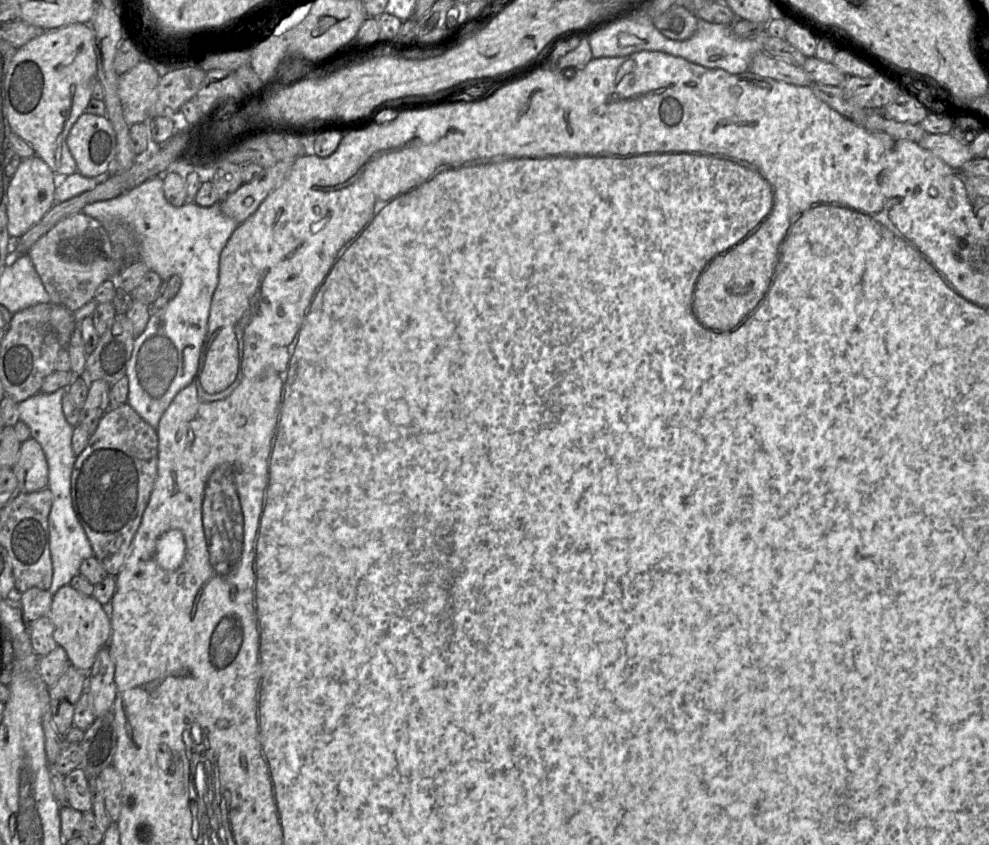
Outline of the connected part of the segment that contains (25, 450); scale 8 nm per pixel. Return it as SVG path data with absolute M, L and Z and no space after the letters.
M29 438L22 442L13 471L19 492L32 493L48 488L48 463L41 445Z

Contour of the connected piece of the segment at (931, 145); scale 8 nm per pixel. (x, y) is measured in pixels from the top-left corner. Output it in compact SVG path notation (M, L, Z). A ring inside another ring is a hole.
M926 133L918 144L930 150L954 169L961 169L966 162L973 158L969 145L964 145L951 136L950 133Z

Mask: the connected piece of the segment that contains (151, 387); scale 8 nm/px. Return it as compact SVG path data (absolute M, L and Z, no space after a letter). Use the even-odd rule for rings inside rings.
M163 175L149 178L115 198L88 204L82 212L103 224L127 226L135 238L137 258L143 261L149 270L156 272L163 281L174 275L181 278L178 293L166 306L151 314L145 330L136 337L125 374L128 378L127 403L157 430L163 413L197 372L208 331L211 301L219 281L220 254L239 224L221 211L219 203L210 207L199 206L194 201L187 201L180 207L171 205L164 195Z

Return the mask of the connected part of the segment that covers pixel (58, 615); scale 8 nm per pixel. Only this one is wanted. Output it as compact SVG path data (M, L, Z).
M64 585L53 595L48 616L54 626L53 638L66 651L69 663L82 672L89 672L99 650L110 641L108 607L102 606L93 596L81 594L70 585Z

